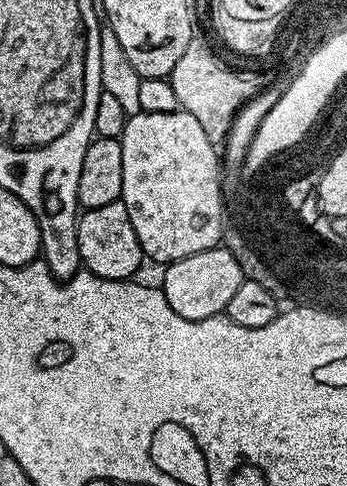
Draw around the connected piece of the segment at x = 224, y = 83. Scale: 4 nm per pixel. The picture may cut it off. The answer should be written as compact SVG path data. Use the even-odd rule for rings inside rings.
M193 40L178 56L178 64L174 64L170 81L174 92L178 95L180 109L186 111L198 124L202 124L202 132L206 132L206 140L217 148L223 147L231 132L232 122L236 115L260 91L260 78L252 78L252 74L232 74L232 70L224 70L199 40Z

